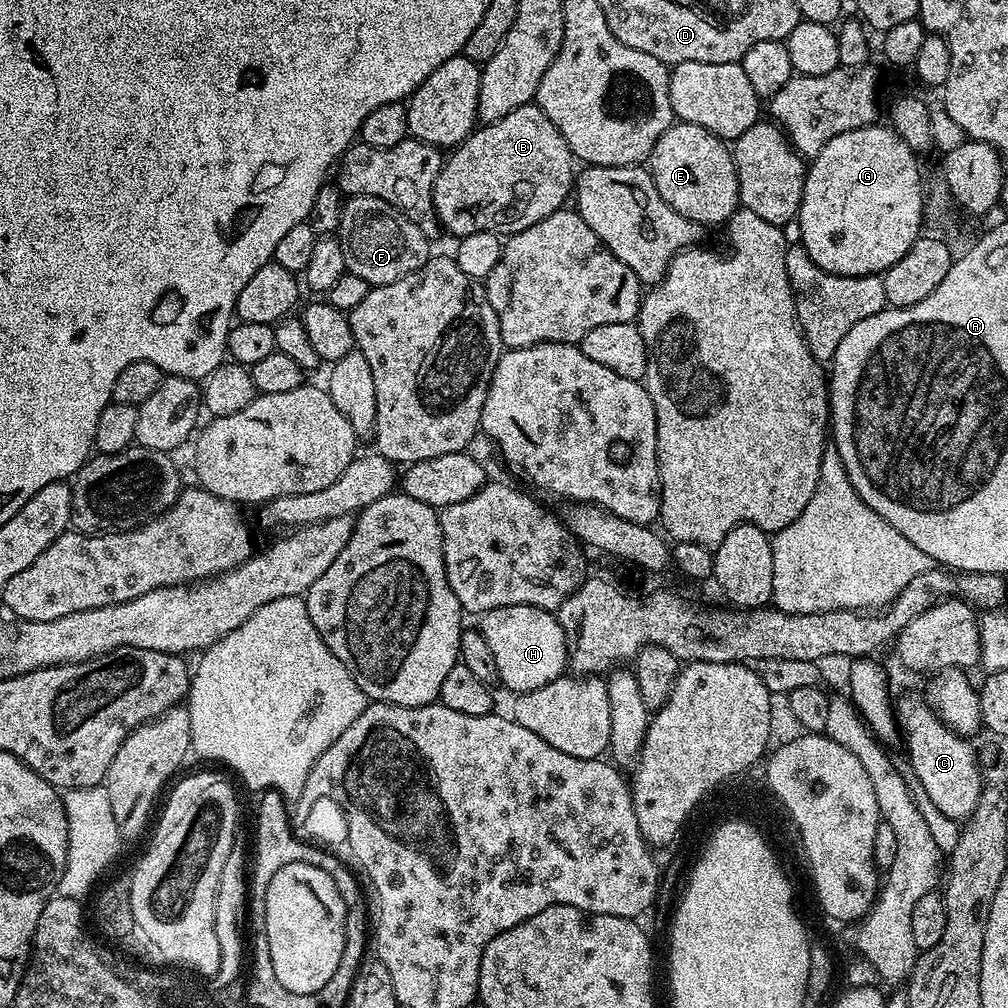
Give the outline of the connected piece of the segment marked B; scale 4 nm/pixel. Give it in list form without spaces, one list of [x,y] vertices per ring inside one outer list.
[[[529,102],[514,106],[514,110],[510,110],[510,114],[506,114],[506,118],[498,118],[494,122],[484,124],[473,130],[461,144],[451,149],[450,155],[445,159],[444,165],[440,168],[438,178],[434,182],[434,194],[432,195],[436,218],[440,222],[441,229],[445,233],[449,232],[452,238],[469,236],[470,234],[482,234],[483,232],[494,232],[501,237],[507,238],[511,232],[517,232],[526,226],[534,226],[534,222],[546,218],[546,214],[565,207],[569,203],[568,195],[571,192],[573,195],[574,192],[574,184],[572,188],[572,160],[574,161],[574,153],[572,147],[568,144],[568,139],[562,134],[562,130],[558,130],[558,126],[554,126],[550,114],[546,114],[546,110],[542,110],[540,104]]]

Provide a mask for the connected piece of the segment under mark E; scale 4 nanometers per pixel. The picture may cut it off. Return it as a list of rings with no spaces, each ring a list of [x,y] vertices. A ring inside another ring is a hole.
[[[687,122],[677,123],[662,138],[662,142],[658,142],[650,161],[650,171],[658,194],[666,198],[670,210],[682,214],[682,218],[686,218],[694,226],[720,224],[731,216],[741,215],[744,208],[742,168],[733,141],[729,137],[714,134],[714,130],[706,130],[706,126]]]

